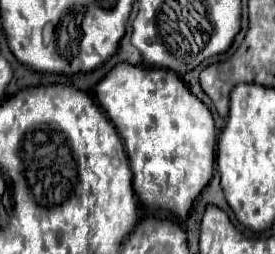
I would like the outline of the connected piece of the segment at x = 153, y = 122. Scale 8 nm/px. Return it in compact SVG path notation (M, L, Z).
M117 63L95 87L95 95L101 107L107 111L119 137L123 139L125 151L133 169L133 189L139 201L153 209L165 209L177 217L185 217L191 209L193 199L209 183L215 161L215 125L209 107L199 101L185 83L175 75L161 75L161 69L145 69L131 63Z

